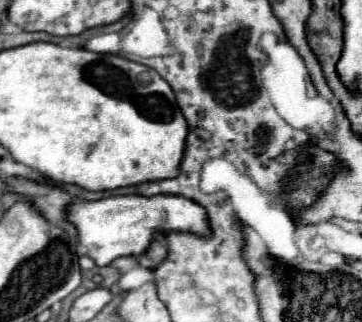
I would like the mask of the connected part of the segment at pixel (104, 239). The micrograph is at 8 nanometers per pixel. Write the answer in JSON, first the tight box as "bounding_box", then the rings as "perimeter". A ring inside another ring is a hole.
{"bounding_box":[67,196,209,266],"perimeter":[[[111,196],[97,202],[75,202],[67,208],[67,218],[77,226],[77,240],[87,248],[87,256],[95,260],[97,266],[107,266],[115,258],[121,256],[141,256],[151,248],[155,234],[165,232],[193,232],[195,236],[209,236],[209,216],[205,216],[205,208],[193,200],[185,200],[185,196]]]}

